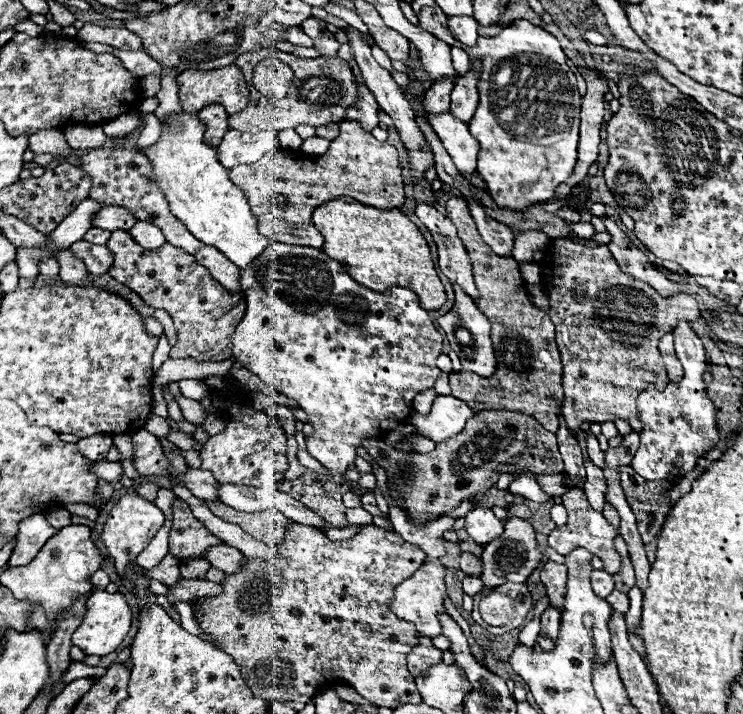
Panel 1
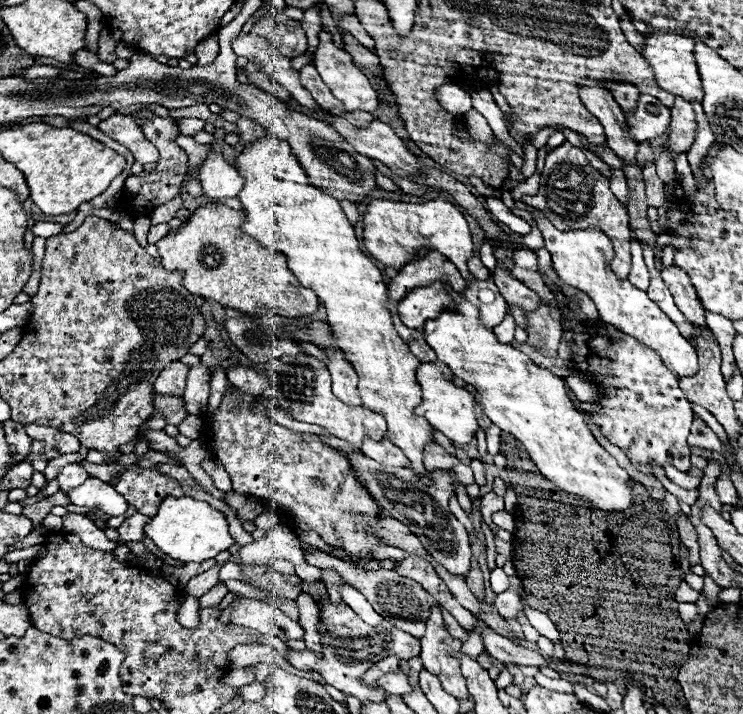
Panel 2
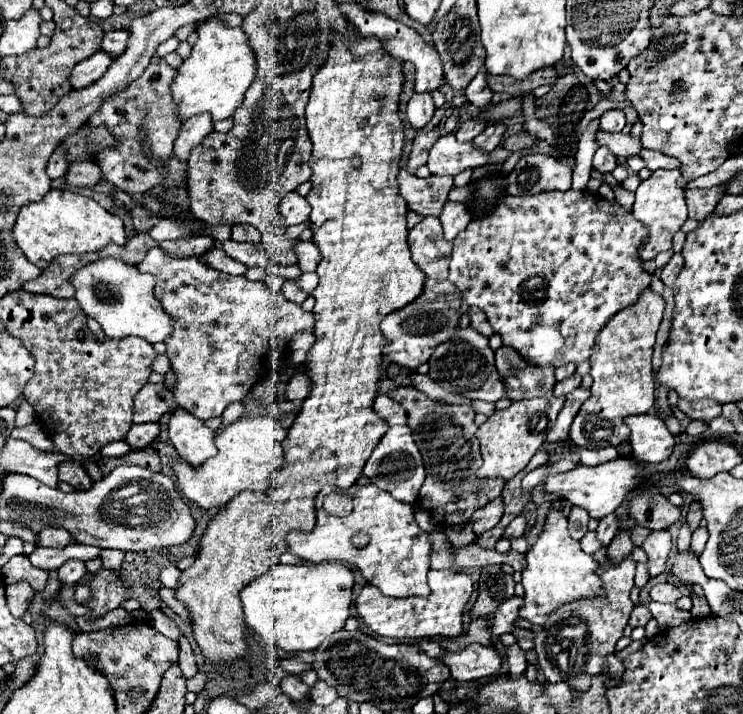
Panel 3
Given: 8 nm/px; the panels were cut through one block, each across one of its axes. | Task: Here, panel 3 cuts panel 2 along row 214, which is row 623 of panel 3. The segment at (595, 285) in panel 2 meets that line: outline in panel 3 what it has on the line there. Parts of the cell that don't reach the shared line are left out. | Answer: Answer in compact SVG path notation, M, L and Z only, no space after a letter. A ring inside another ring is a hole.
M552 510L548 514L542 534L526 554L526 562L526 570L522 572L522 586L526 590L526 596L524 606L520 608L520 616L530 620L532 624L544 624L552 612L556 612L568 602L594 598L600 596L600 592L604 592L600 576L596 574L596 570L600 568L598 560L586 554L580 548L580 542L576 542L570 536L566 516L560 510Z

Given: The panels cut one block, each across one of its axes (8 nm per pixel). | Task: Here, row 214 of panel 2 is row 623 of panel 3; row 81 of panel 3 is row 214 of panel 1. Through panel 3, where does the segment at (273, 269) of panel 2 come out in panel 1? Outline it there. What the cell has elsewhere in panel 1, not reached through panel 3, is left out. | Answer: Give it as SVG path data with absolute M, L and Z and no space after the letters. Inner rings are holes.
M338 198L318 206L312 220L324 236L324 254L342 262L358 284L376 292L402 286L418 294L422 308L426 310L438 310L444 306L446 292L436 274L430 248L418 226L412 224L400 210L384 212L354 202L352 198Z

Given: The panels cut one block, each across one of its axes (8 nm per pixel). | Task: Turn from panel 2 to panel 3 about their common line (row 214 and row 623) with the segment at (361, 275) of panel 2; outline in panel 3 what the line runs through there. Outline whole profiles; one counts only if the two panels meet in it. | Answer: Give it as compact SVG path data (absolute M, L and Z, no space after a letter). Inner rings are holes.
M340 562L302 566L276 564L240 592L244 622L260 634L264 642L278 646L284 652L314 650L324 638L344 628L350 618L352 588L354 574L350 566Z

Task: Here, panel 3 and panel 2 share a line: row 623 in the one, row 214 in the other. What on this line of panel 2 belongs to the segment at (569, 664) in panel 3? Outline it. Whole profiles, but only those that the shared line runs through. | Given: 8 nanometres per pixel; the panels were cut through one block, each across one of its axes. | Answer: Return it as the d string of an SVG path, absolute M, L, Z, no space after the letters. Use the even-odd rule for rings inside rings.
M564 142L556 146L548 156L540 178L540 190L536 196L524 196L524 204L536 206L548 214L548 220L560 230L576 230L584 226L598 226L608 234L614 246L612 270L618 278L628 278L630 272L630 228L628 228L628 212L624 204L610 192L608 178L594 170L582 148Z

